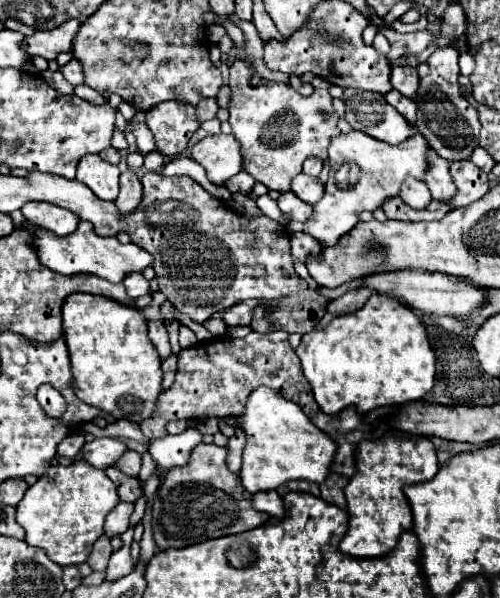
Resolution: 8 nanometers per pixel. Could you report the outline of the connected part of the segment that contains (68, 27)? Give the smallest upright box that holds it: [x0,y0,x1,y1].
[23,19,79,61]

